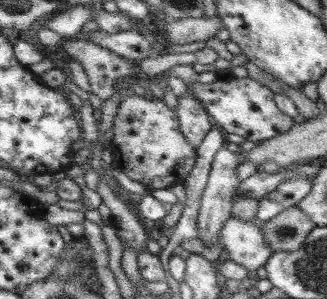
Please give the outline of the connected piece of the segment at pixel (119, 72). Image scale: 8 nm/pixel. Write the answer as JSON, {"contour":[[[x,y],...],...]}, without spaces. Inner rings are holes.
{"contour":[[[72,38],[64,45],[66,61],[74,60],[79,62],[85,70],[91,88],[99,96],[114,96],[113,84],[121,76],[140,76],[141,68],[134,60],[125,60],[117,54],[92,44],[85,38]]]}

